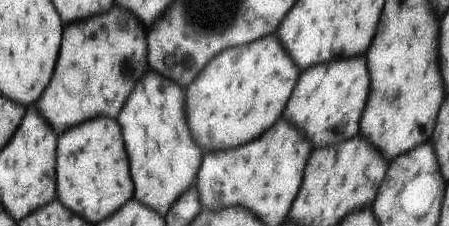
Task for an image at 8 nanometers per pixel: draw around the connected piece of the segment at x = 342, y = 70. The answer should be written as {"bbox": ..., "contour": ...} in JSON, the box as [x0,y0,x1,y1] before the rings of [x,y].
{"bbox":[284,56,370,148],"contour":[[[366,56],[338,58],[324,64],[310,66],[300,74],[300,80],[288,100],[284,116],[306,132],[310,142],[318,148],[340,144],[360,132],[360,116],[364,112],[370,92],[370,72]]]}

